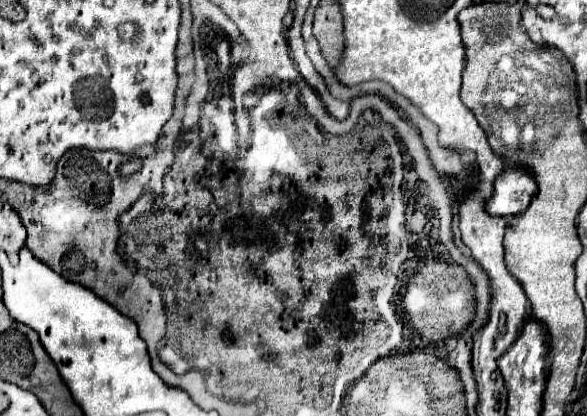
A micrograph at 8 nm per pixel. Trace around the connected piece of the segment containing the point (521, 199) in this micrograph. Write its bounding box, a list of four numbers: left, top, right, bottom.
[485,166,537,216]

